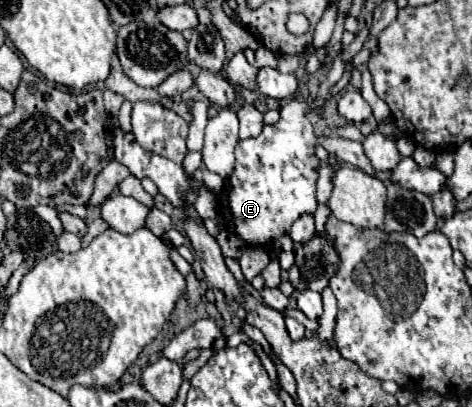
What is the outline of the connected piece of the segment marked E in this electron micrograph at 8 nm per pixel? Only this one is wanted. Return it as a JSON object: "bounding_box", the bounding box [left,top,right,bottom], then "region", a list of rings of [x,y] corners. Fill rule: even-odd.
{"bounding_box":[223,62,319,246],"region":[[[305,62],[295,72],[301,94],[281,106],[281,120],[273,126],[265,124],[255,138],[239,140],[235,146],[235,168],[227,178],[227,200],[223,210],[229,214],[233,234],[249,246],[269,246],[271,240],[289,234],[291,224],[303,214],[315,214],[315,182],[319,160],[315,156],[313,126],[305,118],[307,76]]]}

